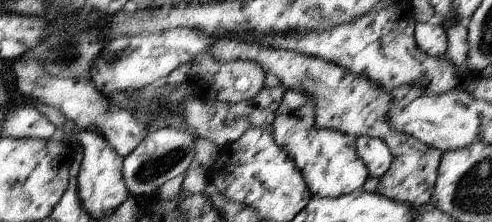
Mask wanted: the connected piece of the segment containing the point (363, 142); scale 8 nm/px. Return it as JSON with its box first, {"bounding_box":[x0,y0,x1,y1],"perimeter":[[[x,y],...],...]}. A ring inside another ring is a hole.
{"bounding_box":[356,137,393,178],"perimeter":[[[356,137],[356,151],[371,177],[379,178],[389,170],[393,155],[387,144],[379,138]]]}

